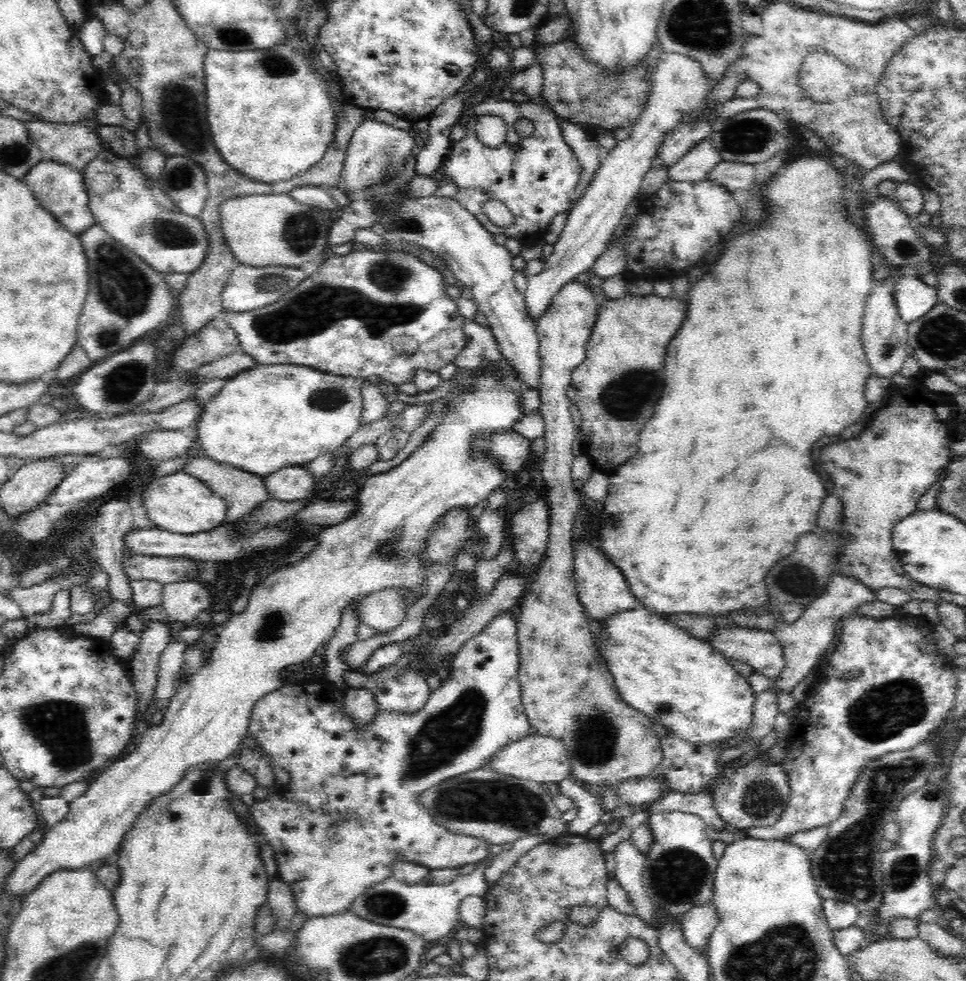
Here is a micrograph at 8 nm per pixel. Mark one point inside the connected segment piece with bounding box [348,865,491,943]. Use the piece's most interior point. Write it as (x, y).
(432, 911)

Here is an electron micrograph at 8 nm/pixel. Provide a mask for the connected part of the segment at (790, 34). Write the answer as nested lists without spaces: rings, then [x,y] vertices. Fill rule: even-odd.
[[[784,2],[764,4],[760,17],[763,20],[761,34],[746,38],[742,56],[736,62],[738,73],[746,73],[748,80],[756,82],[760,86],[760,94],[756,98],[737,98],[731,103],[724,103],[714,110],[714,124],[747,110],[763,108],[774,111],[777,118],[793,125],[803,124],[814,130],[830,150],[865,171],[904,156],[902,137],[885,120],[876,86],[896,50],[916,36],[914,28],[898,15],[882,22],[864,24],[844,16],[815,13]],[[818,51],[838,57],[848,67],[848,78],[855,86],[855,92],[849,99],[840,100],[837,104],[816,102],[804,93],[798,73],[806,56]]]

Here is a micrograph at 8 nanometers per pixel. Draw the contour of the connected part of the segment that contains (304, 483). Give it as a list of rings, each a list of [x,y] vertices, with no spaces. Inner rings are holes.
[[[288,466],[264,477],[271,499],[288,502],[310,499],[315,492],[312,473],[304,466]]]

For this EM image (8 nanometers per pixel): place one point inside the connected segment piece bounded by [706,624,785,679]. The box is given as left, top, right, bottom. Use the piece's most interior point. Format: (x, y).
(760, 649)

